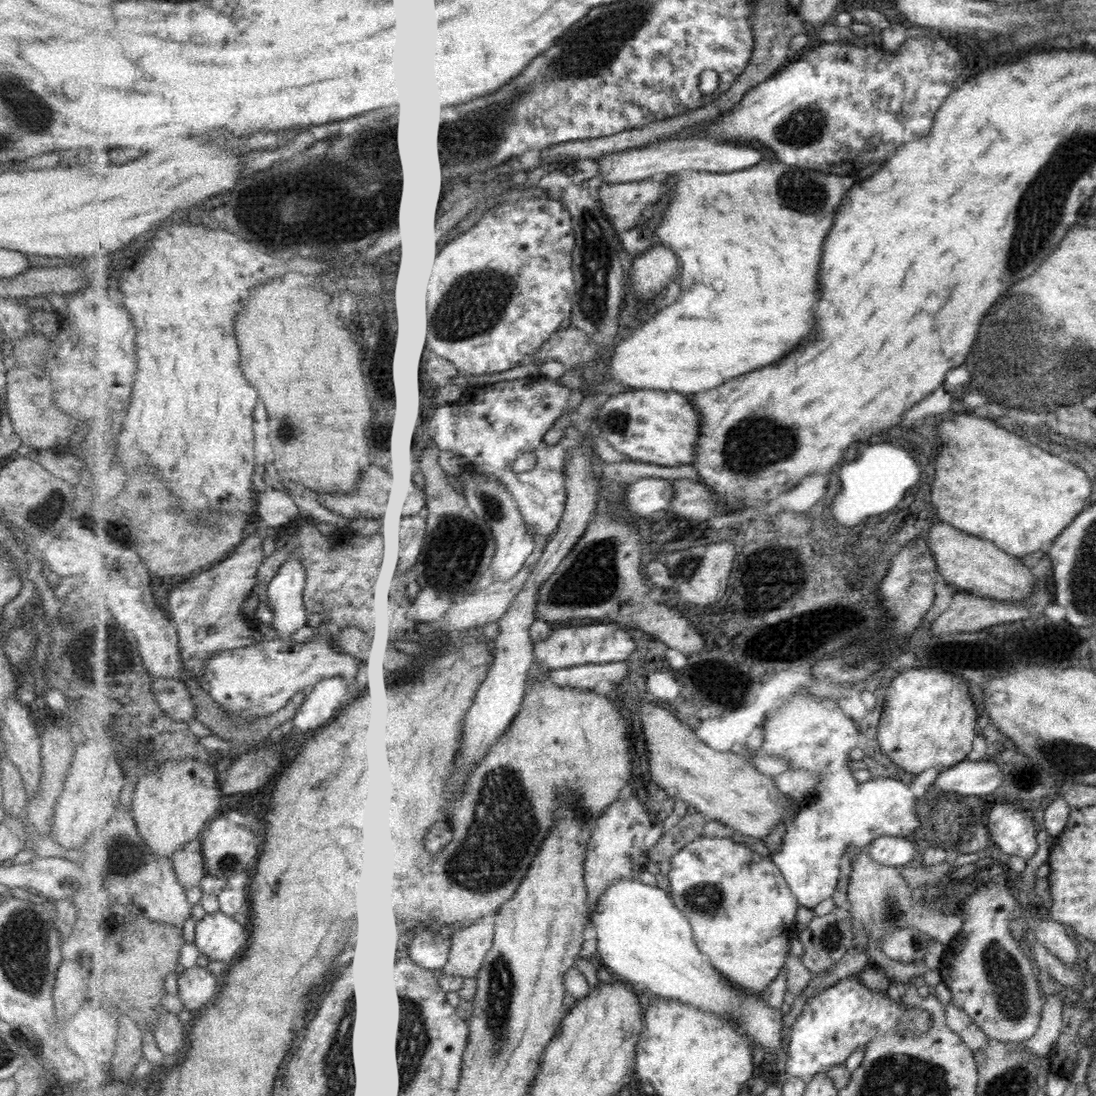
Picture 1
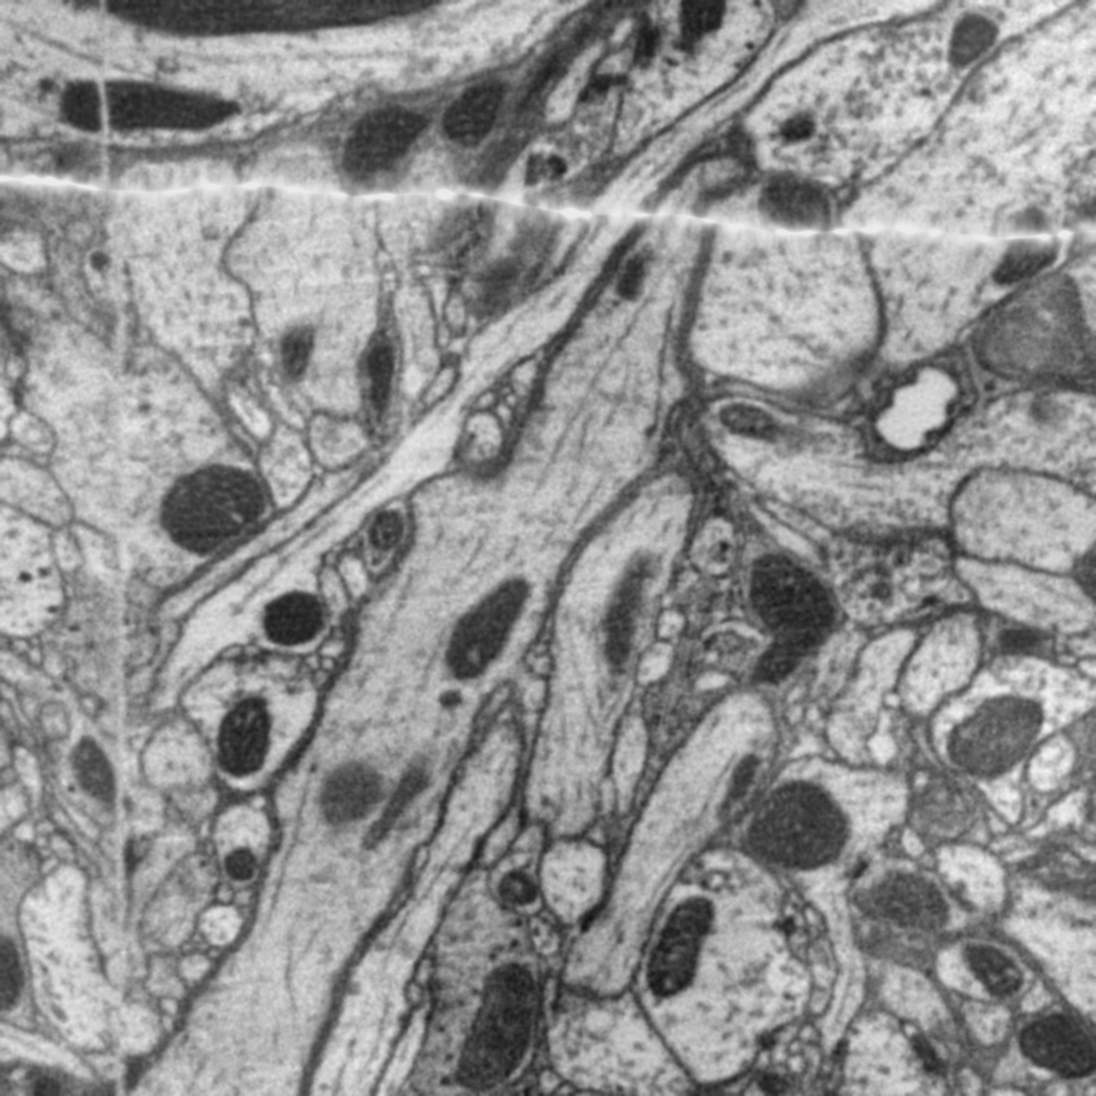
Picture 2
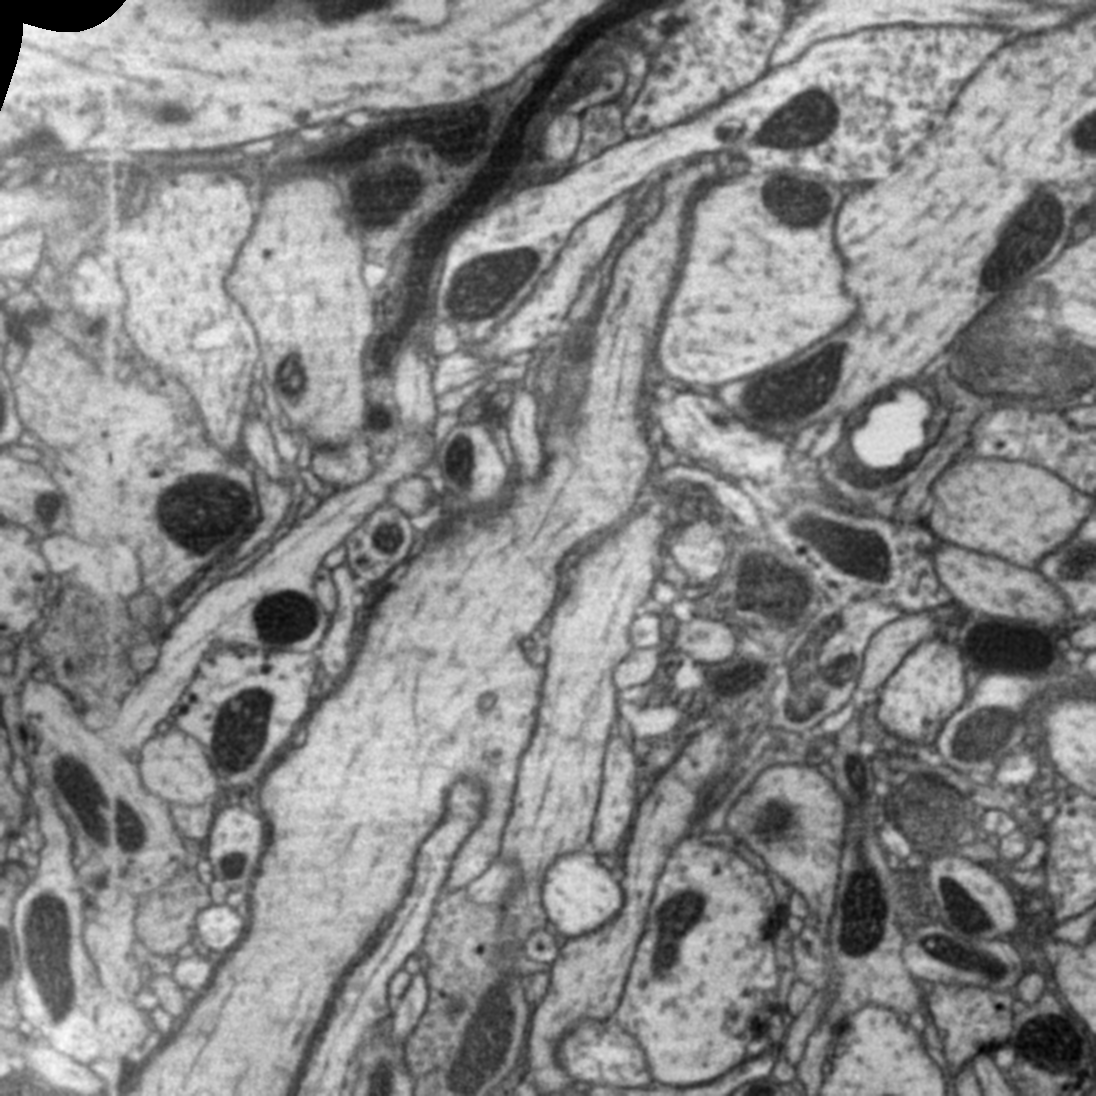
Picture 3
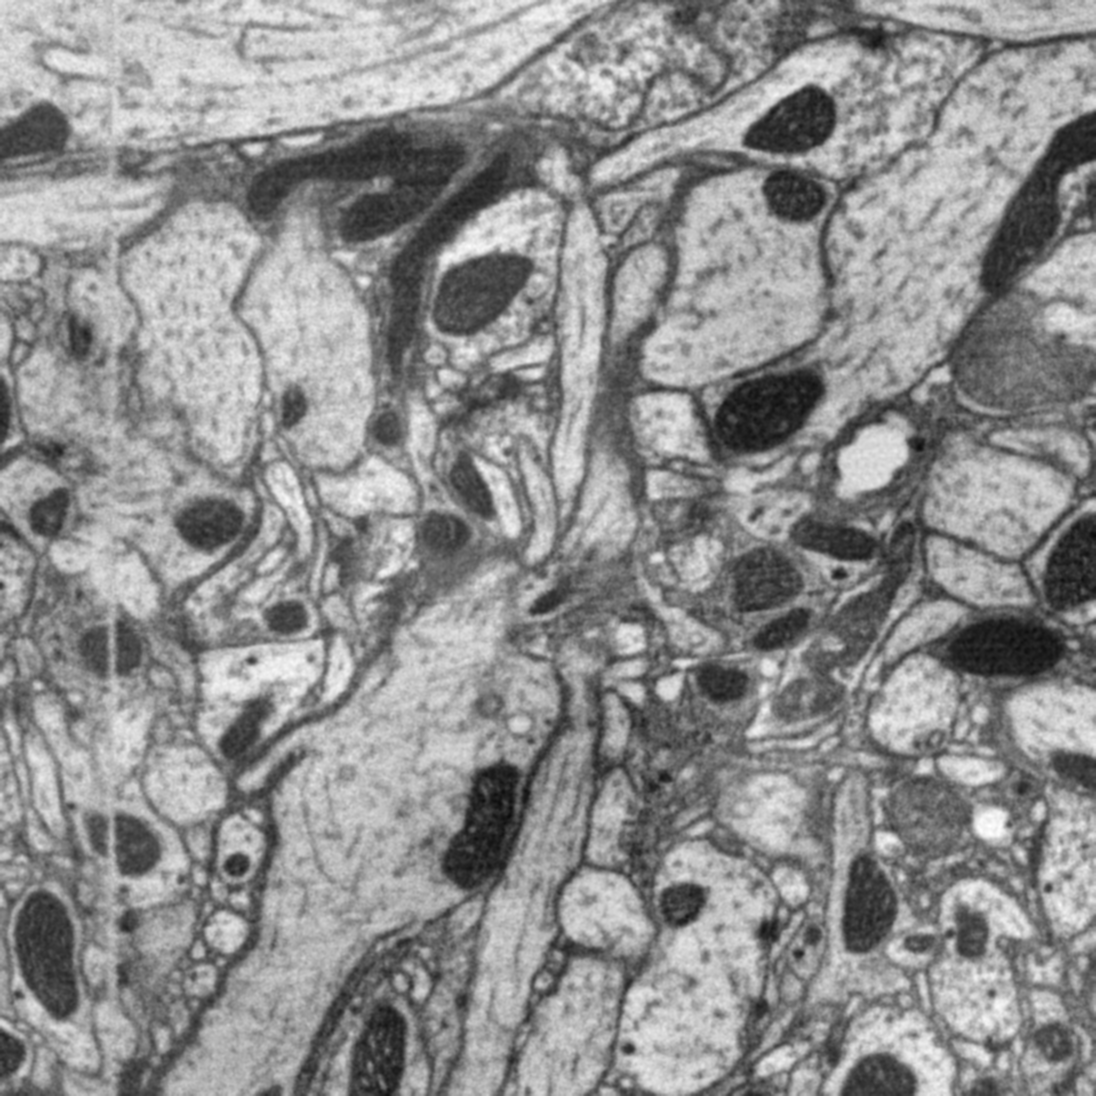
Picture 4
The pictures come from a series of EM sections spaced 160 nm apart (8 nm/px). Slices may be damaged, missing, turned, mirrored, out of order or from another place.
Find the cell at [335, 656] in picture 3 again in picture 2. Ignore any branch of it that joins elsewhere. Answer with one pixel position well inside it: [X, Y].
[358, 579]

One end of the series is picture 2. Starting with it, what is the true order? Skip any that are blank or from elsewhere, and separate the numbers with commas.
2, 3, 4, 1

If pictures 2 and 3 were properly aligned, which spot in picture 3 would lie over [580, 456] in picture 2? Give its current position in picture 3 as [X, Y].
[572, 456]

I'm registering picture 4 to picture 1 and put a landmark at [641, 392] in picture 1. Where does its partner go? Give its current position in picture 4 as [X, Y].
[627, 391]

